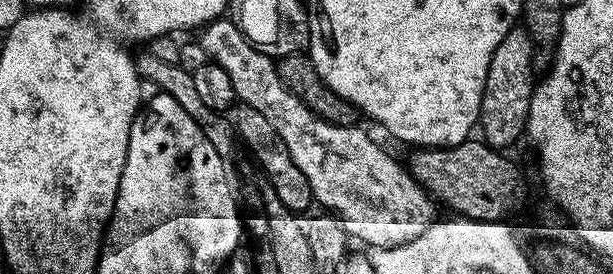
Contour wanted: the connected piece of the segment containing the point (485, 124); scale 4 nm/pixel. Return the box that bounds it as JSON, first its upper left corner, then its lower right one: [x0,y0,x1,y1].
[478,27,536,151]

